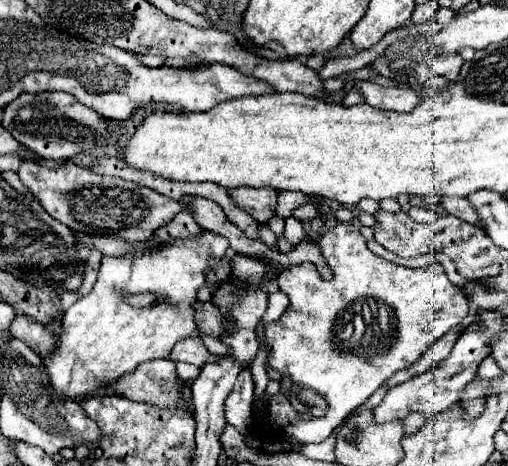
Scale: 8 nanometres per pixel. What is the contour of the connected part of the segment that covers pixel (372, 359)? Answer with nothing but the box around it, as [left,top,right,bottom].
[256,223,468,443]

